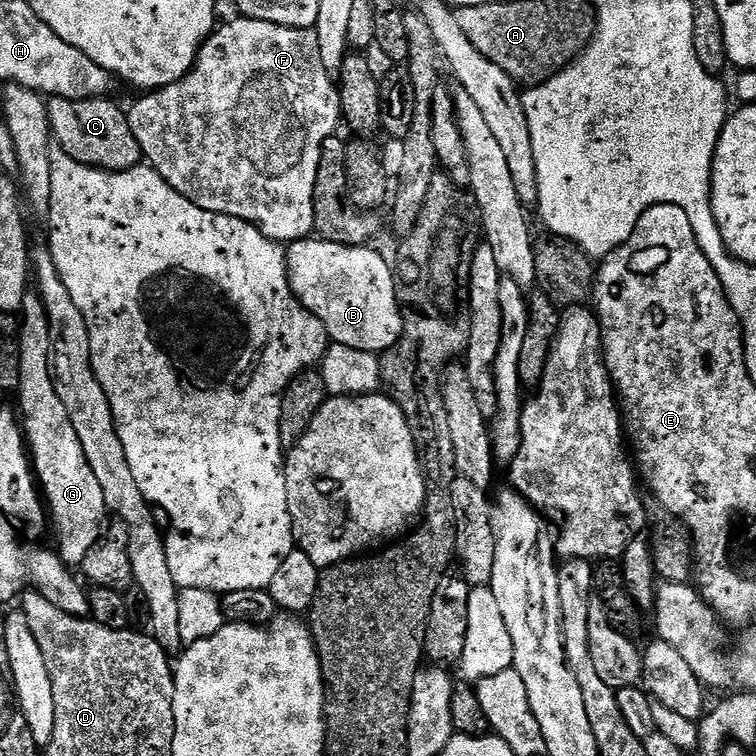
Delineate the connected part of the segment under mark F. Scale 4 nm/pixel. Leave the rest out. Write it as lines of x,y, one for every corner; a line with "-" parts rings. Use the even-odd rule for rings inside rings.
239,18
239,19
240,19
240,20
232,20
232,21
230,21
230,22
229,22
229,24
228,24
228,25
226,25
226,26
225,26
225,28
223,28
223,26
220,26
220,27
217,27
217,28
216,28
216,29
215,29
215,31
213,31
213,33
212,33
212,35
211,35
211,36
209,36
209,37
208,37
208,39
207,39
207,40
205,40
205,42
204,42
204,44
203,44
203,45
202,45
202,47
200,47
200,55
199,55
199,56
197,56
197,57
196,57
196,66
195,66
195,68
192,68
192,69
190,69
190,70
189,70
189,71
188,71
188,73
186,73
186,75
184,75
184,77
182,77
182,78
181,78
181,79
180,79
180,80
179,80
179,81
178,81
178,82
174,82
174,83
173,83
173,84
171,84
171,85
170,85
170,86
166,86
166,87
165,87
165,88
158,88
158,89
155,89
155,90
152,90
152,91
149,91
149,92
148,92
148,93
147,93
147,94
144,94
144,95
141,95
141,96
144,96
144,97
142,97
142,98
141,98
141,100
140,100
140,101
138,101
138,102
137,102
137,104
136,104
136,105
134,105
134,106
133,106
133,108
132,108
132,109
131,109
131,108
130,108
130,107
129,107
129,108
128,108
128,109
127,109
127,112
126,112
126,115
127,115
127,118
128,118
128,121
129,121
129,122
130,122
130,130
131,130
131,131
132,131
132,133
133,133
133,134
134,134
134,138
135,138
135,139
136,139
136,141
137,141
137,142
138,142
138,146
139,146
139,147
140,147
140,150
141,150
141,153
142,153
142,156
143,156
143,159
144,159
144,160
145,160
145,161
147,161
147,163
148,163
148,164
149,164
149,165
151,165
151,167
153,167
153,168
155,168
155,170
156,170
156,172
157,172
157,174
159,174
159,175
160,175
160,177
161,177
161,178
162,178
162,179
163,179
163,180
164,180
164,181
165,181
165,182
166,182
166,183
167,183
167,184
169,184
169,185
170,185
170,187
172,187
172,188
173,188
173,189
174,189
174,190
178,190
178,191
179,191
179,192
180,192
180,193
181,193
181,194
182,194
182,195
183,195
183,196
184,196
184,197
185,197
185,198
186,198
186,199
188,199
188,200
189,200
189,201
190,201
190,202
194,202
194,203
195,203
195,204
196,204
196,205
197,205
197,206
198,206
198,207
199,207
199,208
201,208
201,209
202,209
202,210
210,210
210,211
211,211
211,212
217,212
217,213
218,213
218,214
226,214
226,215
227,215
227,216
237,216
237,217
238,217
238,218
239,218
239,219
240,219
240,220
244,220
244,221
245,221
245,222
247,222
247,224
252,224
252,225
253,225
253,226
255,226
255,228
259,228
259,230
260,230
260,232
261,232
261,234
263,234
263,235
264,235
264,236
269,236
269,238
271,238
271,239
272,239
272,240
275,240
275,241
277,241
277,242
291,242
291,241
294,241
294,240
306,240
306,239
309,239
309,237
311,237
311,236
312,236
312,235
313,235
313,232
314,232
314,229
315,229
315,227
316,227
316,219
315,219
315,218
314,218
314,202
315,202
315,201
316,201
316,200
317,200
317,198
318,198
318,192
316,192
316,183
318,183
318,177
317,177
317,176
315,176
315,174
314,174
314,173
313,173
313,172
294,172
294,173
292,173
292,177
291,177
291,179
283,179
283,178
278,178
278,177
277,177
277,176
276,176
276,175
274,175
274,173
273,173
273,172
272,172
272,171
270,171
270,170
267,170
267,169
266,169
266,168
264,168
264,167
263,167
263,165
262,165
262,162
257,162
257,161
255,161
255,160
252,160
252,159
249,159
249,158
248,158
248,157
249,157
249,155
250,155
250,154
251,154
251,152
252,152
252,150
251,150
251,148
249,148
249,147
248,147
248,146
247,146
247,145
245,145
245,142
246,142
246,140
245,140
245,137
244,137
244,136
243,136
243,134
244,134
244,132
243,132
243,129
244,129
244,130
245,130
245,133
246,133
246,134
247,134
247,133
249,133
249,132
251,132
251,131
252,131
252,127
251,127
251,124
253,124
253,121
252,121
252,118
253,118
253,116
251,116
251,115
250,115
250,114
249,114
249,113
248,113
248,112
245,112
245,113
242,113
242,112
241,112
241,110
240,110
240,109
239,109
239,103
240,103
240,101
239,101
239,92
242,92
242,88
244,88
244,86
246,86
246,88
244,88
244,90
246,90
246,94
244,94
244,96
246,96
246,98
254,98
254,100
256,100
256,98
260,98
260,102
266,102
266,108
270,108
270,106
272,106
272,104
270,104
270,102
276,102
276,104
274,104
274,106
276,106
276,108
278,108
278,106
280,106
280,104
282,104
282,106
284,106
284,104
286,104
286,102
282,102
282,100
284,100
284,98
288,98
288,96
294,96
294,100
296,100
296,104
294,104
294,106
296,106
296,110
302,110
302,112
304,112
304,116
306,116
306,120
308,120
308,124
310,124
310,134
314,134
314,138
318,138
318,140
320,140
320,141
322,141
322,142
323,142
323,143
324,143
324,144
325,144
325,145
327,145
327,144
328,144
328,143
329,143
329,141
331,141
331,136
332,136
332,131
334,131
334,130
335,130
335,128
336,128
336,127
338,127
338,126
339,126
339,127
341,127
341,124
342,124
342,113
341,113
341,110
340,110
340,93
339,93
339,91
338,91
338,88
337,88
337,85
336,85
336,84
335,84
335,83
334,83
334,76
333,76
333,73
332,73
332,72
331,72
331,71
328,71
328,69
327,69
327,68
326,68
326,66
324,66
324,65
323,65
323,62
322,62
322,52
321,52
321,50
320,50
320,49
319,49
319,36
318,36
318,34
317,34
317,33
316,33
316,31
314,31
314,30
313,30
313,29
310,29
310,28
287,28
287,27
286,27
286,26
278,26
278,25
277,25
277,24
271,24
271,23
270,23
270,22
266,22
266,21
265,21
265,20
249,20
249,19
247,19
247,18
-
241,116
242,116
242,119
241,119
241,127
242,127
242,128
243,128
243,129
242,129
242,128
241,128
241,127
240,127
240,129
238,129
238,128
236,128
236,129
234,129
234,130
233,130
233,132
232,132
232,128
231,128
231,124
234,124
234,123
236,123
236,122
237,122
237,120
238,120
238,119
240,119
240,117
241,117

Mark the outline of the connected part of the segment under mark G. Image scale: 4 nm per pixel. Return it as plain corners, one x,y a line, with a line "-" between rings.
29,294
24,297
23,316
24,325
18,331
18,412
30,447
34,475
42,489
47,511
48,508
52,511
52,520
56,523
55,547
58,555
66,565
80,566
88,551
100,541
106,527
104,516
109,515
108,503
102,494
102,486
98,486
98,478
94,478
94,470
90,470
90,462
86,462
86,450
82,450
82,442
78,442
78,430
74,430
74,425
70,423
70,414
66,414
66,406
62,406
62,398
58,398
58,390
52,381
50,326
39,295

